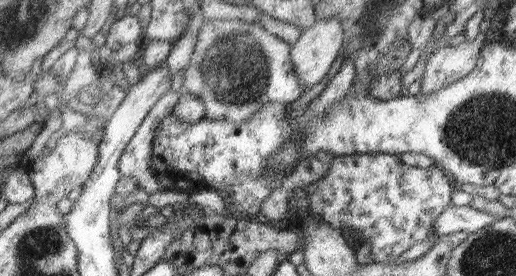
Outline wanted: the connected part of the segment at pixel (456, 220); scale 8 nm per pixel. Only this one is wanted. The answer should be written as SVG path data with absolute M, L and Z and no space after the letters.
M449 206L436 221L433 229L436 237L441 239L445 235L466 231L469 234L481 231L484 227L496 222L496 215L483 213L468 206Z

